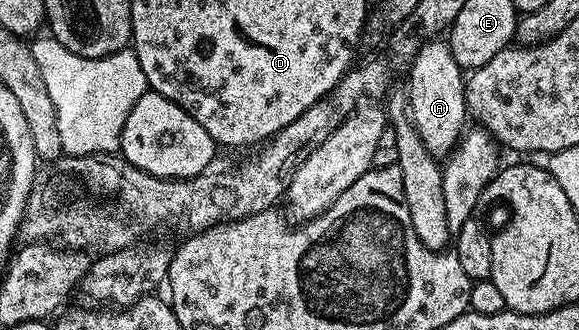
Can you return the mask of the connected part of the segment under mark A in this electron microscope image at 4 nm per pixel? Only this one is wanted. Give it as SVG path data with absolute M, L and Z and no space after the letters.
M439 37L424 42L415 52L414 59L410 60L409 67L411 76L407 79L405 90L413 125L421 135L425 149L431 155L447 157L463 138L464 130L469 123L464 68L457 65L450 42Z

